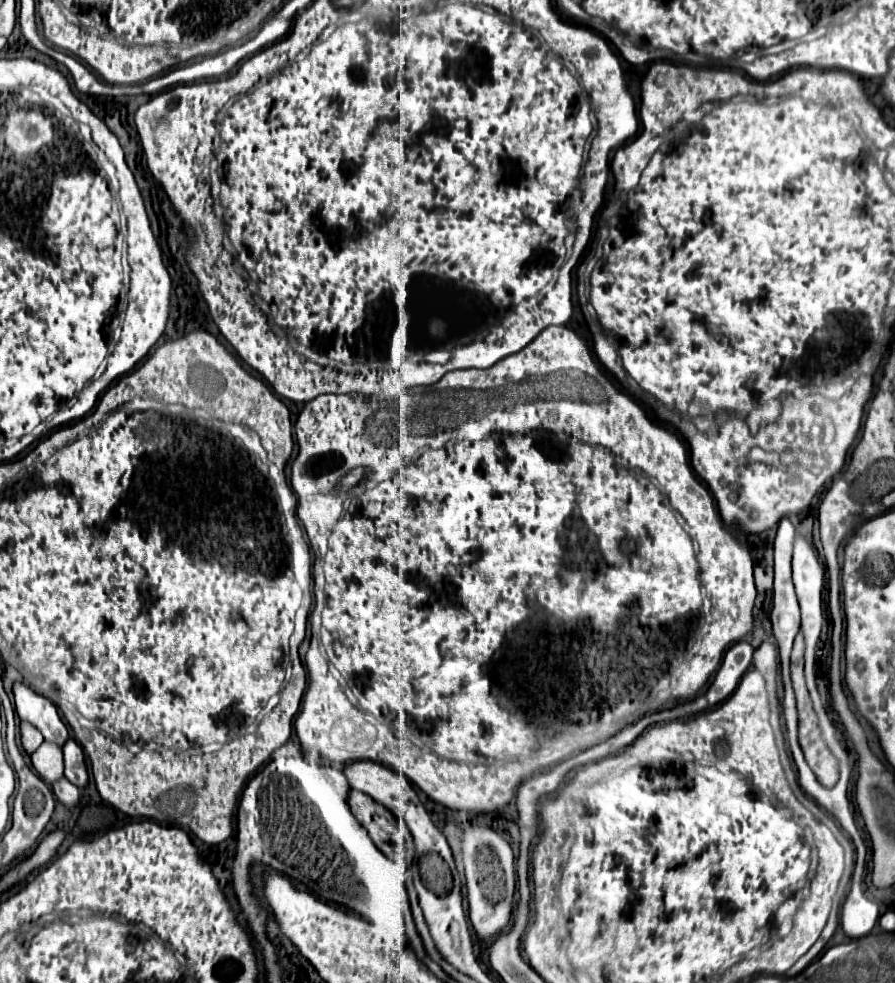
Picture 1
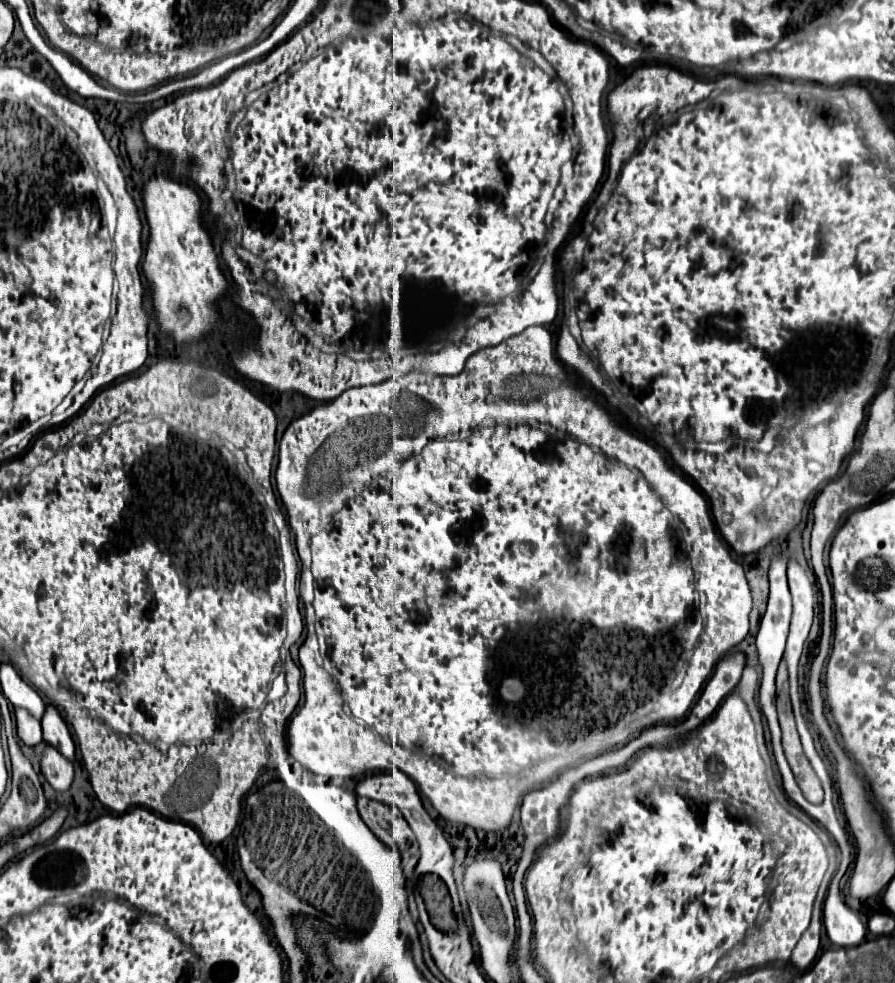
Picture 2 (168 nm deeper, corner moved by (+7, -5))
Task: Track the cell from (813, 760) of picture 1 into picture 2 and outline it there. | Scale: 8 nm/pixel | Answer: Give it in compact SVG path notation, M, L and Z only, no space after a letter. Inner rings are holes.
M782 660L776 676L776 694L778 694L778 718L780 718L780 728L782 728L782 746L788 758L788 764L796 776L798 786L802 788L802 794L806 800L812 800L814 804L820 804L824 790L822 784L810 766L808 758L804 756L800 736L796 732L796 720L792 716L792 704L788 700L788 668Z

